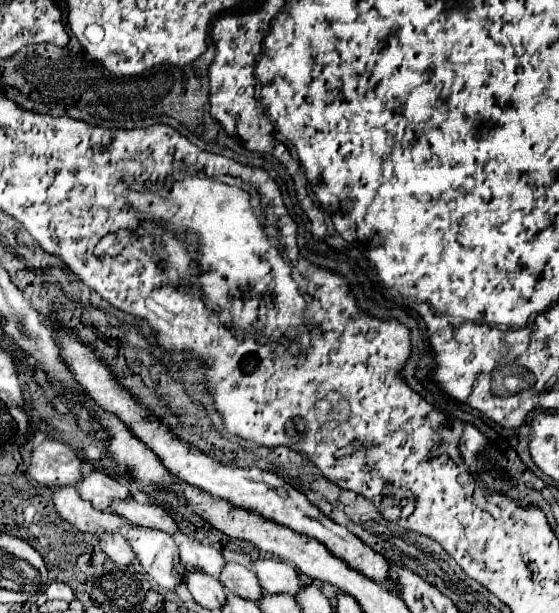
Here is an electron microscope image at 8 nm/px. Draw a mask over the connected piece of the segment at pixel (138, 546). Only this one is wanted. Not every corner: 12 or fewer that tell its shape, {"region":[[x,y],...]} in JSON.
{"region":[[133,525],[127,541],[141,567],[175,591],[179,551],[171,535]]}

